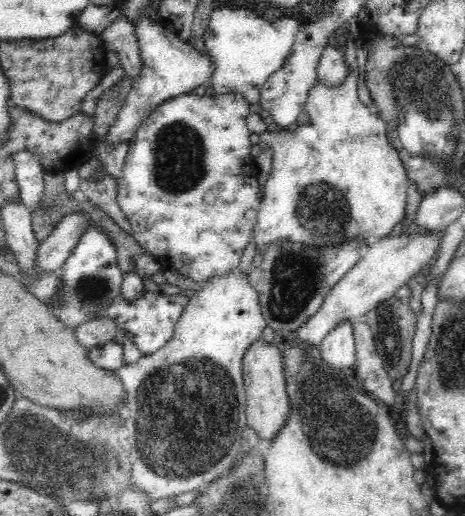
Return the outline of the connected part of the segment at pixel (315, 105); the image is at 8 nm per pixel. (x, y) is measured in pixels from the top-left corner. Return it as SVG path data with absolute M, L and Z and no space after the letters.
M351 36L347 39L344 56L345 62L349 67L347 80L344 81L340 87L326 87L326 85L317 80L314 87L310 90L304 107L304 113L300 116L299 120L286 129L270 132L270 136L268 136L268 144L273 152L273 162L271 164L268 180L263 186L264 196L261 197L261 206L257 214L257 224L253 232L253 241L260 254L264 253L265 247L268 246L270 242L278 242L278 240L322 248L322 246L334 246L334 244L348 242L348 240L361 237L365 240L367 247L369 247L372 243L378 242L380 237L384 238L390 236L392 228L401 222L401 220L404 220L409 178L407 177L407 172L405 171L405 167L402 164L397 150L390 144L390 141L388 141L386 124L379 118L373 108L364 106L359 100L357 83L360 70L357 64L354 39Z

